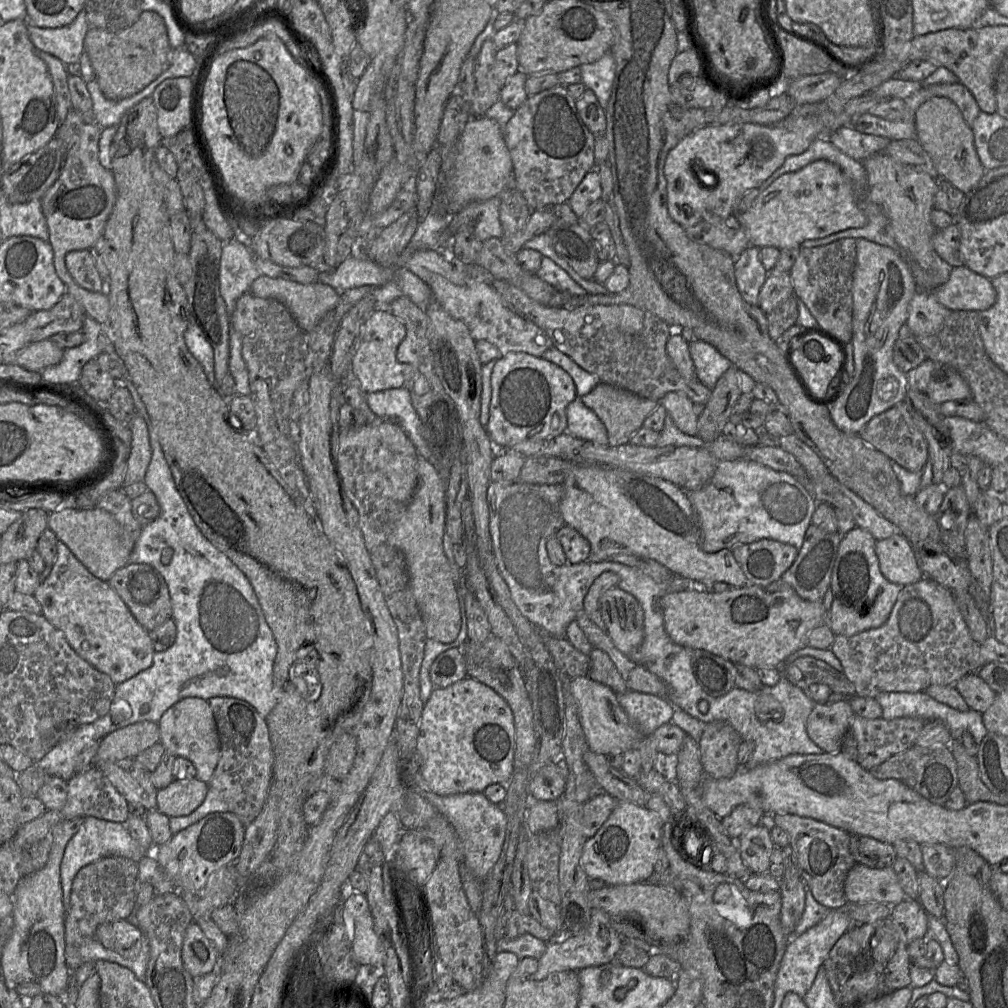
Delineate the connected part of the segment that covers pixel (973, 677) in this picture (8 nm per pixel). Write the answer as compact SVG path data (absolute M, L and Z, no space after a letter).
M975 672L965 675L954 686L970 709L981 713L993 704L997 694Z

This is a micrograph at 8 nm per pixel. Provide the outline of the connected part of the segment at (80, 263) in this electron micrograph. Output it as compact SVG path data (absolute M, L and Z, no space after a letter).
M89 249L68 252L65 262L69 274L80 287L91 292L105 292L106 282L98 273Z

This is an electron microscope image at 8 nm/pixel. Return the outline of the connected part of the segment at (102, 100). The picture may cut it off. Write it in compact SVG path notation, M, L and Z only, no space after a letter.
M158 77L151 85L128 98L110 100L103 95L96 79L86 82L92 100L93 121L102 128L117 126L124 114L142 99L152 96L157 86Z

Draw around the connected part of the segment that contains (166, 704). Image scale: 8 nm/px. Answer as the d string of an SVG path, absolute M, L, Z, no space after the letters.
M152 421L148 429L152 457L143 482L155 495L160 506L160 514L153 522L142 527L129 557L129 563L148 564L165 579L172 606L171 618L176 625L176 639L166 651L154 653L151 667L116 686L110 710L105 716L92 723L76 726L69 736L59 741L43 759L34 764L49 776L58 777L65 782L75 775L78 758L86 748L125 726L142 721L159 723L166 710L184 698L195 697L206 701L214 697L240 699L254 707L264 719L275 706L273 664L277 646L256 594L247 577L204 537L194 523L176 489Z

